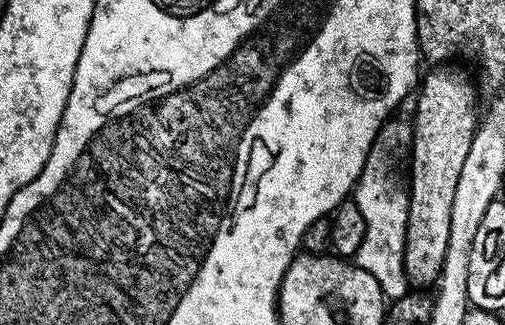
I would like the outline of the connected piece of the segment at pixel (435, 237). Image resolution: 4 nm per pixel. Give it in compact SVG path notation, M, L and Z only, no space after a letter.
M436 66L431 69L433 72L428 77L423 77L419 85L418 93L420 97L416 100L416 121L410 125L412 142L410 153L412 152L412 185L406 188L408 198L408 225L406 226L406 242L404 243L404 273L408 279L409 285L416 290L428 290L435 285L440 278L440 271L443 268L443 260L446 258L447 242L450 235L450 216L454 201L454 192L457 189L458 178L461 177L462 166L465 165L466 154L470 151L471 140L475 136L478 123L478 112L476 116L476 92L459 76L456 72L451 72L448 66Z

